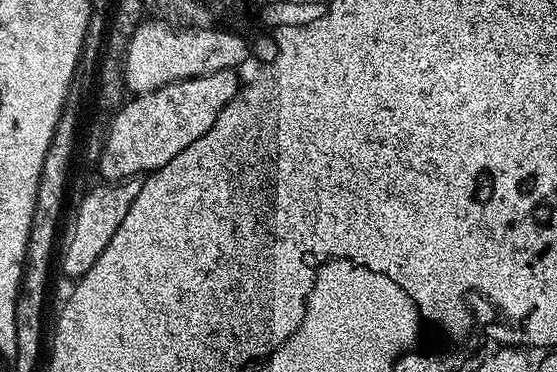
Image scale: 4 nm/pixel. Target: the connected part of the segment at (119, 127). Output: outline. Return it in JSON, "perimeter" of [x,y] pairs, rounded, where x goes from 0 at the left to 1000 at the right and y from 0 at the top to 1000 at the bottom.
{"perimeter":[[[424,188],[379,194],[377,202],[320,215],[276,247],[232,261],[203,317],[208,339],[197,333],[201,371],[190,371],[194,403],[183,401],[180,427],[187,446],[180,457],[242,478],[237,457],[259,473],[266,468],[259,446],[273,446],[278,457],[307,446],[327,398],[341,398],[348,376],[366,374],[381,355],[384,323],[391,323],[399,290],[406,290],[431,242],[434,220],[424,204]]]}

